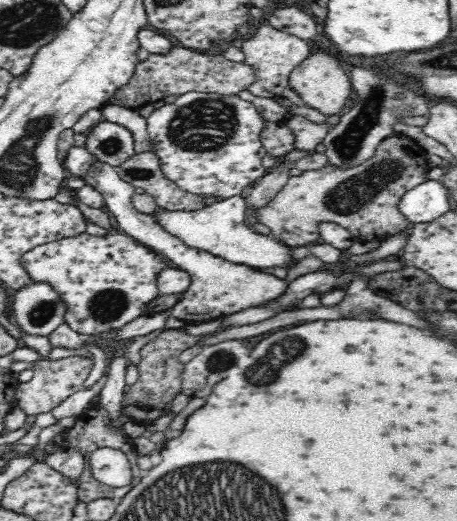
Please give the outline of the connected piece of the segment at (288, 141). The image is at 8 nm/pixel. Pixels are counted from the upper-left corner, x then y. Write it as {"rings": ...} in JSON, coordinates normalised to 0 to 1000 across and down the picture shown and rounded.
{"rings":[[[580,230],[584,246],[569,257],[569,271],[584,292],[602,305],[613,299],[626,299],[639,292],[646,282],[646,257],[630,242],[630,230]]]}

